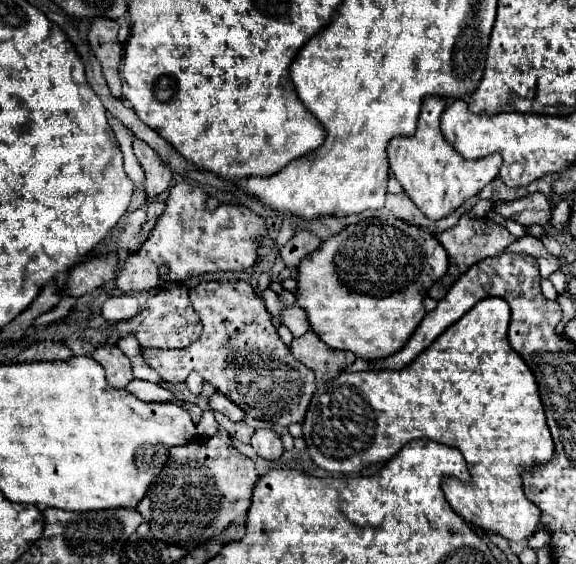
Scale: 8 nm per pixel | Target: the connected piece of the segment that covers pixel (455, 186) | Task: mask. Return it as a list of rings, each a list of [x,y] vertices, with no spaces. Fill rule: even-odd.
[[[425,98],[421,106],[421,116],[413,136],[395,136],[389,142],[389,166],[395,178],[401,182],[405,194],[411,202],[429,218],[439,220],[457,210],[465,200],[479,194],[491,180],[497,178],[501,168],[501,156],[491,154],[479,160],[465,160],[453,146],[445,140],[439,128],[439,116],[447,102],[443,98]]]

